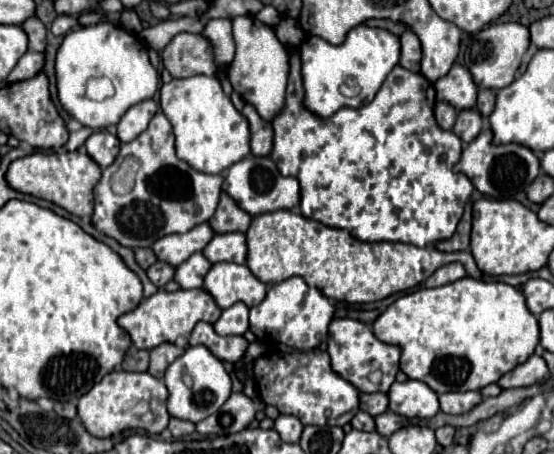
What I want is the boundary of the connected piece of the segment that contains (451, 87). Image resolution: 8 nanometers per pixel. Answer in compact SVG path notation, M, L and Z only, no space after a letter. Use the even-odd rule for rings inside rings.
M459 63L451 67L449 75L441 77L435 83L435 89L437 89L437 99L453 103L457 111L477 105L477 85L473 83L473 75L469 73L467 67Z

